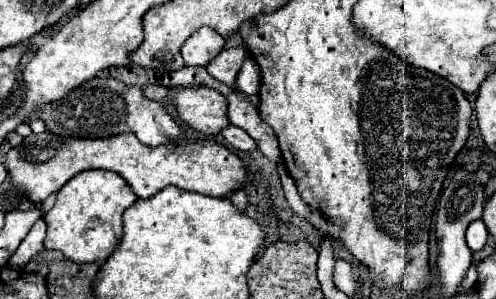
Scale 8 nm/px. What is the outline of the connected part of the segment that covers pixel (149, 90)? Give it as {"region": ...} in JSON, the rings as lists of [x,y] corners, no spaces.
{"region":[[[146,85],[144,87],[144,95],[152,97],[154,101],[164,101],[170,97],[170,93],[172,93],[172,87],[168,85]]]}

